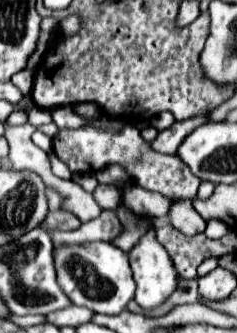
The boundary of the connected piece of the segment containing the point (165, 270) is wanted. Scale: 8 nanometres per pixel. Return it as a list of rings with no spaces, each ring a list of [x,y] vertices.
[[[155,231],[139,241],[139,247],[129,251],[133,279],[137,283],[135,301],[151,311],[161,307],[177,289],[177,271],[169,253],[155,239]]]

